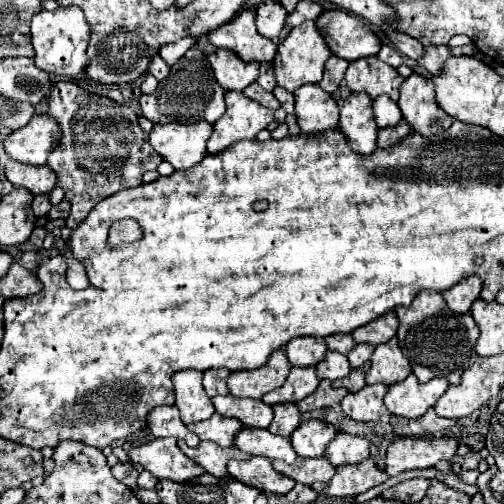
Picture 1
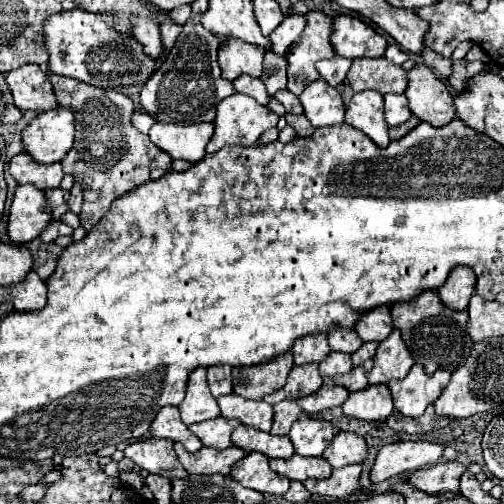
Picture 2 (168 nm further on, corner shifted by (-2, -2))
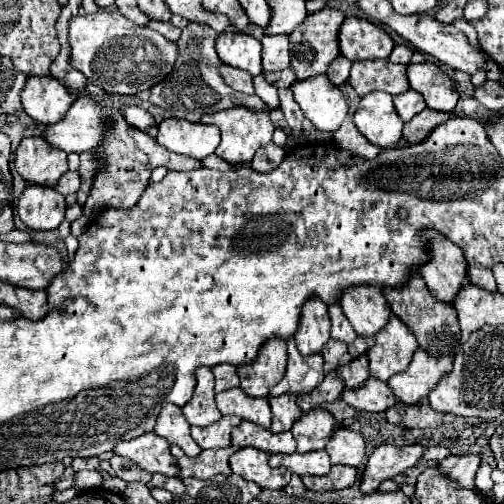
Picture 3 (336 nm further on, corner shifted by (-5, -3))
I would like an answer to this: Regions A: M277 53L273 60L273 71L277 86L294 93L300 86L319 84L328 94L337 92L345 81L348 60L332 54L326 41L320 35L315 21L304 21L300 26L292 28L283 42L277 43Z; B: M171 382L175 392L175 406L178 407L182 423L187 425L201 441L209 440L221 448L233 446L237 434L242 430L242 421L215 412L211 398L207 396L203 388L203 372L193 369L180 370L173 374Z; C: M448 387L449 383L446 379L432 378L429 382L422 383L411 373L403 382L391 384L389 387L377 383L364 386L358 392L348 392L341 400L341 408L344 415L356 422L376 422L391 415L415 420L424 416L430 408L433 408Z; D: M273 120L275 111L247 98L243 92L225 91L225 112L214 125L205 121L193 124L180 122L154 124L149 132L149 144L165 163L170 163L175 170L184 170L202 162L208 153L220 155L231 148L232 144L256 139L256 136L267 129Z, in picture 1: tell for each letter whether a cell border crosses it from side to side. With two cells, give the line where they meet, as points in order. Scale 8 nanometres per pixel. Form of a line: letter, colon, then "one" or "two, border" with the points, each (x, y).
A: two, border (332, 54), (325, 61), (319, 83)
B: two, border (214, 413), (203, 420), (187, 425)
C: two, border (388, 387), (382, 401), (389, 415)
D: two, border (213, 125), (206, 143), (209, 152)

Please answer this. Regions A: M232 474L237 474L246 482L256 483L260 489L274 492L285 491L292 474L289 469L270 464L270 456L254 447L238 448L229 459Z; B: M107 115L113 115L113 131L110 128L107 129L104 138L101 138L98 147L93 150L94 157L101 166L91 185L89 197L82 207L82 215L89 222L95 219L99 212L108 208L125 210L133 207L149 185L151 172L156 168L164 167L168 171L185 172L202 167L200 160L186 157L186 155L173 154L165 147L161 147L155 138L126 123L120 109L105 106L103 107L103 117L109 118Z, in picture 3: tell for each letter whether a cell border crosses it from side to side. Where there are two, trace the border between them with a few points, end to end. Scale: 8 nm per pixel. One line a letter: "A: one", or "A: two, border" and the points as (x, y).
A: one
B: one

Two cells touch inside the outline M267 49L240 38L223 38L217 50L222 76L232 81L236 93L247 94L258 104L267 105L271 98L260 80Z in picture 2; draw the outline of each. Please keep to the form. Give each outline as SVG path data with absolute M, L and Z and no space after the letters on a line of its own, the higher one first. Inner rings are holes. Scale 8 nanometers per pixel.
M223 38L217 50L217 61L226 80L248 74L260 78L267 49L249 44L240 38Z
M242 74L232 81L232 85L234 85L236 93L247 94L258 104L267 105L271 98L264 83L255 76Z

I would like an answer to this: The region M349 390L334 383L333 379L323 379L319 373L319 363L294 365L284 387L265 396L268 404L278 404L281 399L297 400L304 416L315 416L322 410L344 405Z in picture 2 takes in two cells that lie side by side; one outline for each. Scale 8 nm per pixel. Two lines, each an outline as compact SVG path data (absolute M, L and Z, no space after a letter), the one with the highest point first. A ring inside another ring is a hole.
M319 363L294 365L290 373L288 373L288 379L284 387L277 392L272 392L272 394L265 396L263 399L271 405L278 404L282 398L297 400L297 398L314 394L322 384L323 378L319 373Z
M323 379L320 389L314 394L297 398L297 404L302 408L304 416L315 416L322 410L344 405L349 396L349 390L334 383L333 379Z

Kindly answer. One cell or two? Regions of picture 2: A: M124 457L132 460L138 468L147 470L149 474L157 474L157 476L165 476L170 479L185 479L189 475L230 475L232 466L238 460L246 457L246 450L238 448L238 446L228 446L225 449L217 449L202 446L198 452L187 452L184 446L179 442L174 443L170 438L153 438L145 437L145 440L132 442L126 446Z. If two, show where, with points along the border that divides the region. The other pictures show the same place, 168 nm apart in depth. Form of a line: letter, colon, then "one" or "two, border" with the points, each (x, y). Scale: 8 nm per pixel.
A: two, border (174, 443), (174, 453), (188, 475)

